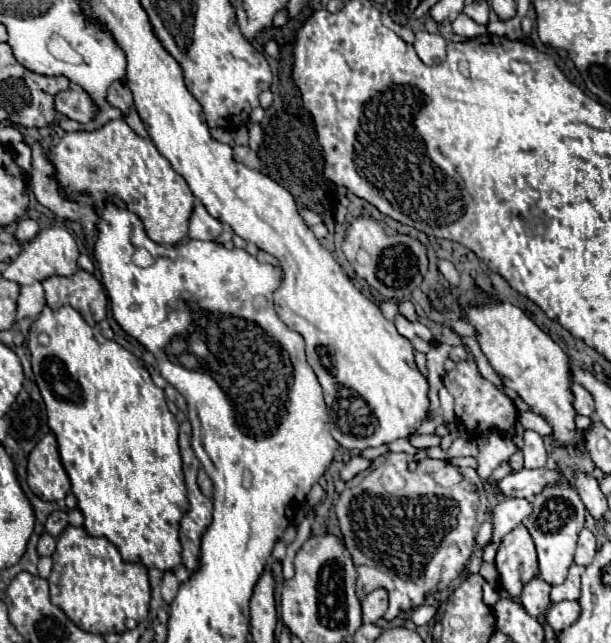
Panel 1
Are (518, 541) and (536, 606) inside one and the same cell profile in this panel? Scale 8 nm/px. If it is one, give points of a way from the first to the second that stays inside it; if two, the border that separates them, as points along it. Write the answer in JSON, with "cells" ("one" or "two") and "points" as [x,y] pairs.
{"cells":"two","points":[[518,599],[521,595],[523,586],[528,581],[530,581],[530,579],[533,579],[537,574],[539,574]]}

